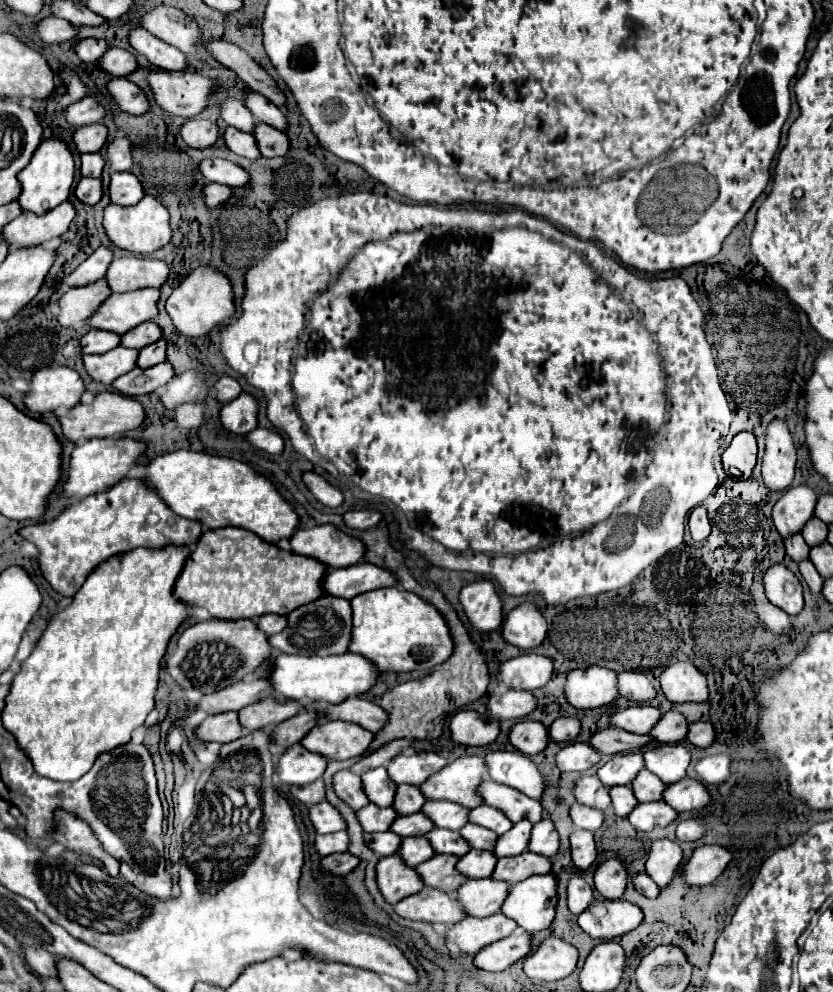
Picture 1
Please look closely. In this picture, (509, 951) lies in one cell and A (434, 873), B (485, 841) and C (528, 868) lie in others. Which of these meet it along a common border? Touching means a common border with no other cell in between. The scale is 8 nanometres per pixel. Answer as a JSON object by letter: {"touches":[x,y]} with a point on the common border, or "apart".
{"A":"apart","B":"apart","C":"apart"}

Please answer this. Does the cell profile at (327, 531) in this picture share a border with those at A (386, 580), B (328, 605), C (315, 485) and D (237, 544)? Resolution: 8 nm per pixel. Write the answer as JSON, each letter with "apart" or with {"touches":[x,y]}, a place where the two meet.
{"A":{"touches":[345,567]},"B":"apart","C":"apart","D":{"touches":[309,557]}}

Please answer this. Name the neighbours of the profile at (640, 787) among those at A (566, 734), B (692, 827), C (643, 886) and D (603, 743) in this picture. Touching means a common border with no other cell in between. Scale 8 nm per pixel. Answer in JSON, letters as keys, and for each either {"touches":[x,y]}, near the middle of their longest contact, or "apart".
{"A":"apart","B":"apart","C":"apart","D":"apart"}

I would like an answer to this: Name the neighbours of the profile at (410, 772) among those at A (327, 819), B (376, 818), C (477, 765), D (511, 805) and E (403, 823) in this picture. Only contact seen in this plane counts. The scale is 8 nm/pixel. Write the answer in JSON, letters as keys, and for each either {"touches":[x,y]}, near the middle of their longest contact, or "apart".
{"A":"apart","B":"apart","C":{"touches":[433,773]},"D":"apart","E":"apart"}

